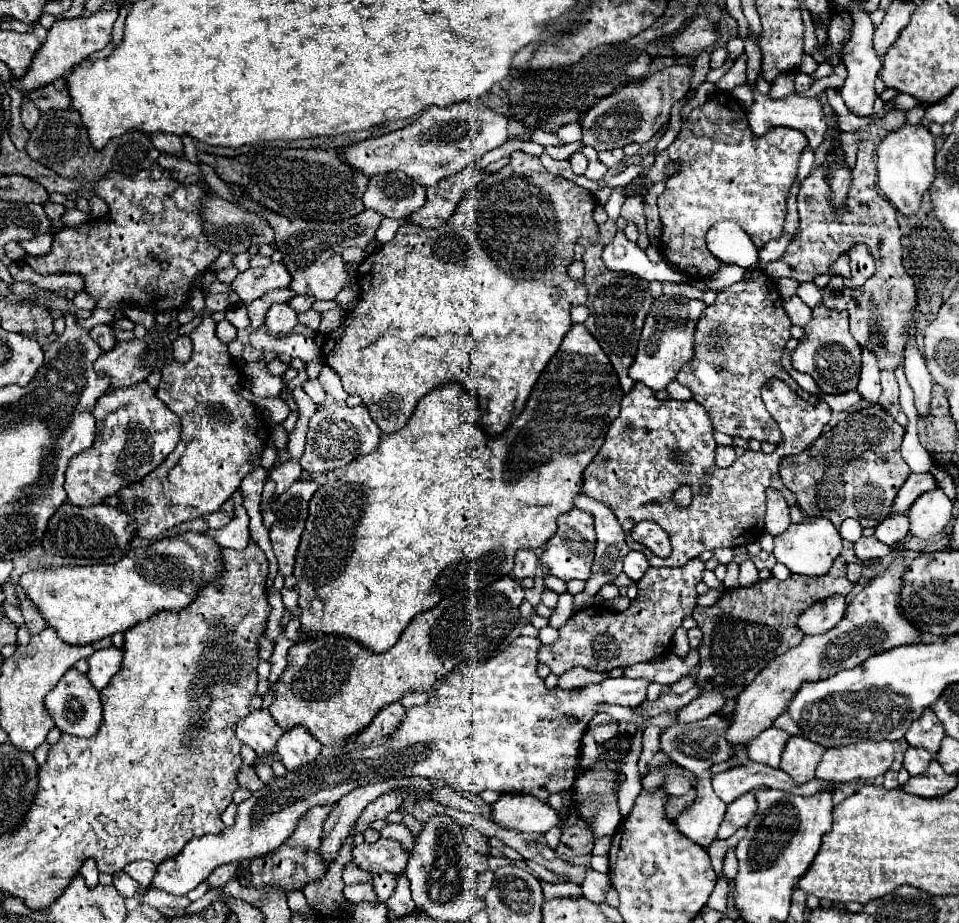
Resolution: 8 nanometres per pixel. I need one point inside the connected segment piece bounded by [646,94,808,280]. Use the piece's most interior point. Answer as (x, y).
(718, 177)

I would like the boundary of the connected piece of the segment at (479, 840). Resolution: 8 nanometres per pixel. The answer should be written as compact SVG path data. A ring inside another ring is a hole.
M471 826L464 827L464 842L470 846L470 850L473 852L478 852L484 856L490 854L488 837Z

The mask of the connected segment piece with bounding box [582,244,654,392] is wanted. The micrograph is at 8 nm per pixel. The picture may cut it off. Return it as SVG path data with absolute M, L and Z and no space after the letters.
M592 244L586 248L584 252L584 264L586 264L586 274L584 274L584 284L588 288L588 310L590 316L584 322L584 326L588 328L588 332L598 340L598 344L602 346L602 350L606 352L606 356L610 358L614 370L618 372L620 378L620 386L624 392L630 392L634 386L634 380L628 376L628 370L634 362L636 356L636 348L638 348L638 340L642 334L642 326L644 326L644 318L652 306L652 296L650 296L650 282L642 280L634 274L624 274L624 272L612 272L604 266L602 258L602 246L600 244Z

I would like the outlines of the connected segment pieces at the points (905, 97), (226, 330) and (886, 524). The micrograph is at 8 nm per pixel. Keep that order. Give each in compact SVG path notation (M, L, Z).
M898 94L898 96L892 98L892 102L894 102L894 108L902 108L902 110L912 110L916 106L922 106L922 108L930 106L928 102L920 102L914 96L910 96L910 94Z
M224 320L224 322L220 322L218 328L216 328L216 336L220 338L220 342L230 344L230 342L236 340L236 328L234 328L232 324L228 324L228 320Z
M890 514L878 528L876 528L876 538L888 546L898 542L908 534L910 522L906 514Z

